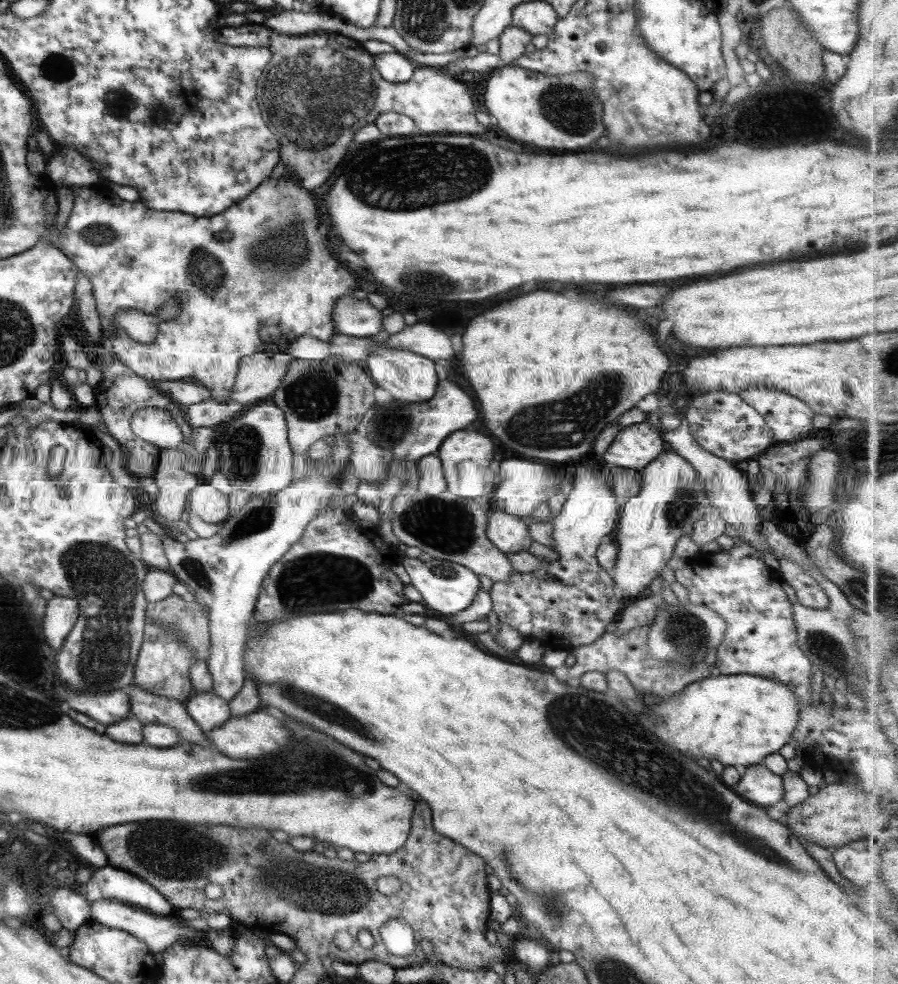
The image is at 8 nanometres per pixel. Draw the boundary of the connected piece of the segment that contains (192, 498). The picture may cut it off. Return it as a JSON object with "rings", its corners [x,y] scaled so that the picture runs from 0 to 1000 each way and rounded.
{"rings":[[[220,492],[208,507],[209,519],[227,530],[246,535],[254,524],[252,504],[238,498],[234,492]]]}

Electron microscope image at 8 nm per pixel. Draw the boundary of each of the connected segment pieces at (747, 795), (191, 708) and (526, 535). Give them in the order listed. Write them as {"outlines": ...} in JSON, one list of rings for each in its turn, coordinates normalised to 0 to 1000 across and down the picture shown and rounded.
{"outlines":[[[[850,776],[832,778],[826,787],[824,797],[820,797],[820,807],[830,814],[851,821],[872,813],[872,791],[861,787]]],[[[236,701],[223,705],[215,705],[206,715],[208,725],[214,732],[231,745],[237,740],[249,736],[257,728],[256,716],[253,711],[246,710]]],[[[550,519],[543,528],[542,546],[560,563],[588,560],[594,547],[586,527]]]]}

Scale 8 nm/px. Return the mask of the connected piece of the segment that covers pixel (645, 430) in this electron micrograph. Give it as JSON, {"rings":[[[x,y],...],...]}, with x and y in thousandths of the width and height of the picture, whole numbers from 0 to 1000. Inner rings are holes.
{"rings":[[[722,428],[710,431],[703,431],[694,435],[682,448],[677,457],[668,465],[668,470],[675,476],[690,474],[690,476],[715,478],[722,471],[731,465],[742,453],[741,447],[735,441],[735,437],[727,434]]]}

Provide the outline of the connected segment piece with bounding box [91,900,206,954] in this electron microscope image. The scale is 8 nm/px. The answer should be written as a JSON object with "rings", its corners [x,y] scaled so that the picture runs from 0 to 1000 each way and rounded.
{"rings":[[[108,915],[101,919],[101,936],[110,937],[124,944],[134,944],[148,949],[153,954],[165,960],[165,963],[174,970],[189,963],[197,957],[208,959],[228,955],[228,947],[219,946],[214,942],[203,941],[196,935],[183,930],[170,930],[161,925],[147,922],[127,915]]]}

